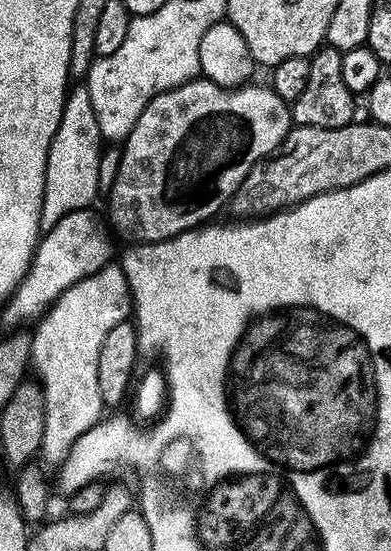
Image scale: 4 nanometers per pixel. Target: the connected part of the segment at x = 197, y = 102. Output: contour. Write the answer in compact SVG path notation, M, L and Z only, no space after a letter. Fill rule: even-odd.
M200 76L191 79L190 82L181 84L177 88L161 92L149 100L149 104L143 109L141 116L137 116L137 124L133 124L129 136L123 139L121 143L117 176L113 180L110 193L108 193L105 198L105 200L107 200L108 214L106 214L106 217L109 219L110 225L118 237L120 234L123 238L132 238L130 241L135 244L163 242L166 238L175 238L178 234L184 234L186 230L193 230L210 223L212 219L214 219L211 217L213 217L222 206L224 209L224 207L230 203L231 197L235 195L237 188L241 188L245 176L249 176L249 172L255 165L258 162L262 162L265 158L270 158L271 155L274 154L275 149L283 143L285 136L292 128L291 107L285 100L281 100L281 96L277 96L277 92L271 90L270 85L253 85L254 84L246 84L238 86L235 89L227 89L211 82L207 77Z

